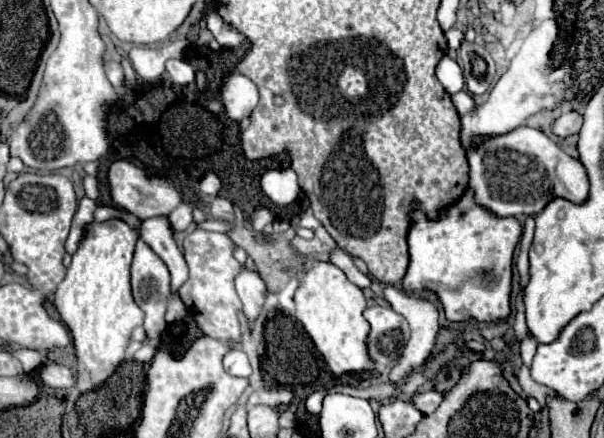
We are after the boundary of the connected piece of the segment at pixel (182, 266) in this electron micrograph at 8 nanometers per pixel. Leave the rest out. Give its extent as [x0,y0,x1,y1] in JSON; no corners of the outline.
[139,215,187,291]

